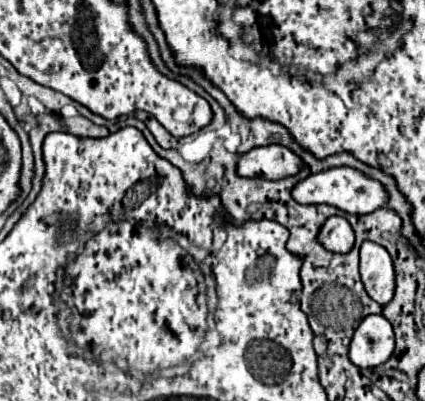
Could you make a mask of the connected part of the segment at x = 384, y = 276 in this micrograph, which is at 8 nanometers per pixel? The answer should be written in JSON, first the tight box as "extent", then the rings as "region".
{"extent":[360,241,396,305],"region":[[[364,241],[360,247],[360,275],[366,293],[380,305],[386,305],[394,297],[396,271],[390,253],[374,243]]]}

